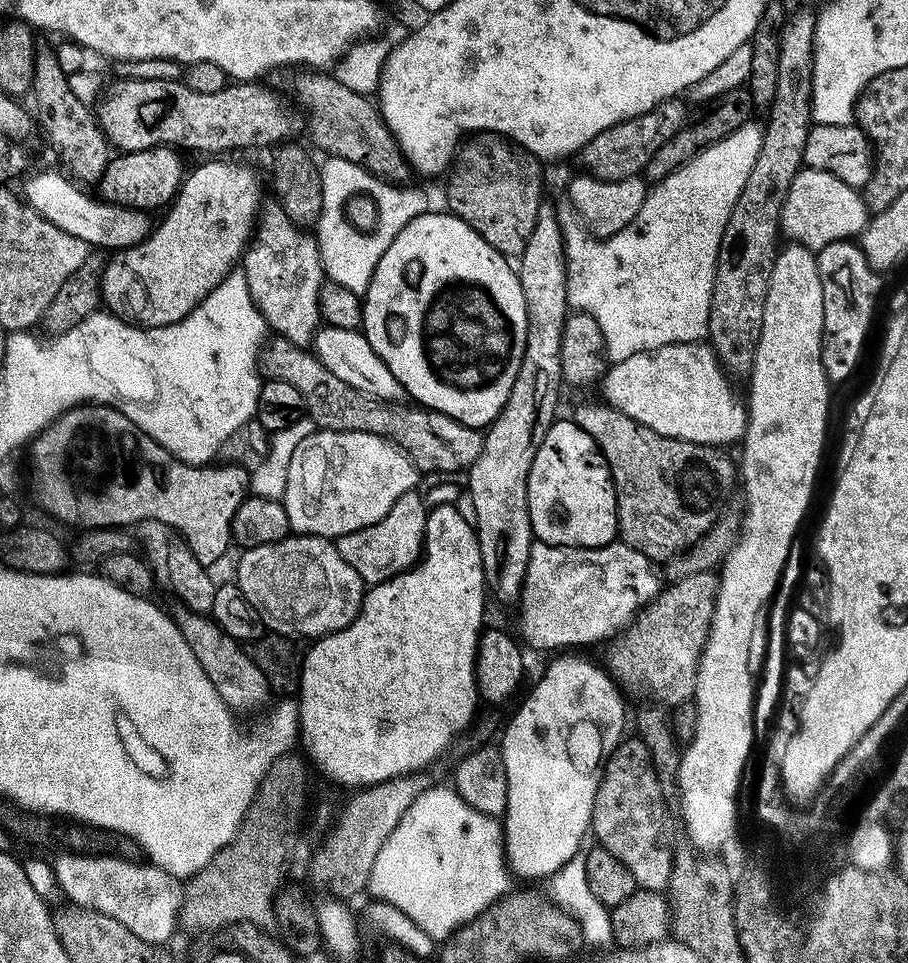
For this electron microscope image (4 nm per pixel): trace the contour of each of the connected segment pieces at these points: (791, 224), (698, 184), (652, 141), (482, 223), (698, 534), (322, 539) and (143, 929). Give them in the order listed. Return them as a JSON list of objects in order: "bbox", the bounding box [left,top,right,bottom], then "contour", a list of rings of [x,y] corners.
[{"bbox":[780,166,870,250],"contour":[[[804,166],[788,191],[780,215],[780,228],[783,235],[785,232],[789,236],[789,241],[800,244],[803,248],[819,250],[830,242],[859,237],[869,219],[870,209],[857,189],[846,186],[846,182],[834,178],[834,174]]]},{"bbox":[559,123,761,361],"contour":[[[759,123],[738,126],[734,134],[714,142],[690,158],[690,162],[674,170],[674,174],[653,183],[634,222],[613,236],[597,238],[584,227],[575,211],[559,213],[568,259],[568,303],[573,309],[590,314],[594,322],[598,322],[609,361],[630,358],[630,354],[649,352],[671,344],[694,344],[707,337],[722,234],[726,230],[726,222],[730,222],[730,210],[734,210],[734,202],[738,202],[738,194],[742,194],[742,186],[746,186],[746,178],[750,178],[750,170],[754,170],[761,135]]]},{"bbox":[582,98,690,180],"contour":[[[680,98],[664,100],[641,116],[632,116],[629,120],[623,120],[599,132],[582,150],[584,164],[588,167],[585,169],[602,180],[625,180],[627,176],[640,176],[650,158],[654,158],[658,146],[674,138],[674,134],[678,134],[678,130],[689,119],[690,113],[684,109],[683,103],[685,101]]]},{"bbox":[446,134,541,258],"contour":[[[476,134],[469,140],[472,141],[457,151],[446,176],[447,207],[490,242],[494,250],[518,258],[526,250],[526,242],[538,222],[541,161],[499,134]]]},{"bbox":[574,402,738,562],"contour":[[[603,402],[578,405],[574,419],[579,428],[594,438],[608,463],[616,491],[618,536],[623,543],[646,554],[650,561],[667,562],[701,540],[716,525],[725,511],[724,503],[732,487],[738,484],[738,468],[724,453],[727,451],[710,444],[695,444],[663,436],[650,430],[650,426],[642,426],[642,422],[634,422],[634,418],[626,418],[626,414]]]},{"bbox":[234,534,366,638],"contour":[[[289,534],[286,539],[270,542],[266,546],[245,548],[239,553],[234,583],[240,588],[246,602],[261,616],[265,629],[269,633],[301,638],[312,636],[319,638],[340,632],[360,613],[364,601],[366,585],[363,578],[338,554],[335,543],[326,536],[301,536]]]},{"bbox":[54,850,184,946],"contour":[[[71,850],[61,851],[57,856],[60,856],[54,860],[57,886],[65,901],[118,918],[118,922],[138,934],[142,942],[164,946],[178,932],[184,888],[181,881],[166,870],[151,862],[90,856]]]}]

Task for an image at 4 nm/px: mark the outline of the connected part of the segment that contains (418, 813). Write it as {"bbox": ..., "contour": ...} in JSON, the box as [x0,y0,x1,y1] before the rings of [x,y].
{"bbox":[367,786,513,942],"contour":[[[433,786],[414,798],[410,810],[402,814],[402,822],[394,826],[394,834],[390,834],[382,850],[378,850],[378,858],[374,858],[374,870],[370,870],[367,887],[367,891],[373,892],[376,900],[398,906],[402,914],[407,914],[413,922],[422,926],[422,930],[426,930],[426,934],[430,934],[430,938],[438,942],[447,940],[461,926],[469,924],[494,901],[507,896],[513,887],[513,877],[504,855],[501,821],[474,810],[456,793],[455,787],[447,787]]]}

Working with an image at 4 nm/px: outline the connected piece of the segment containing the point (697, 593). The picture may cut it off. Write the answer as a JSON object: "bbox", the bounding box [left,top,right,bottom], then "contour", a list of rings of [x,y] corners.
{"bbox":[606,571,718,706],"contour":[[[715,571],[690,574],[681,580],[673,580],[667,586],[661,587],[658,595],[640,609],[639,616],[620,635],[607,641],[606,671],[625,693],[641,692],[652,699],[649,701],[660,706],[679,706],[689,703],[695,697],[700,655],[704,653],[708,631],[714,618],[717,587],[718,576]]]}

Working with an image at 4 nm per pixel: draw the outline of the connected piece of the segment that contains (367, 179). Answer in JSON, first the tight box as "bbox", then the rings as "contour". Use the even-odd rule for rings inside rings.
{"bbox":[314,156,429,293],"contour":[[[328,156],[325,161],[320,168],[322,210],[314,225],[316,243],[320,245],[320,260],[324,263],[325,277],[331,283],[346,286],[351,292],[359,293],[370,286],[374,270],[378,262],[382,262],[382,254],[390,250],[390,242],[398,238],[402,226],[429,211],[428,196],[420,188],[404,188],[408,186],[375,176],[346,158]],[[356,199],[376,211],[376,221],[369,232],[355,228],[344,213],[344,207]]]}

